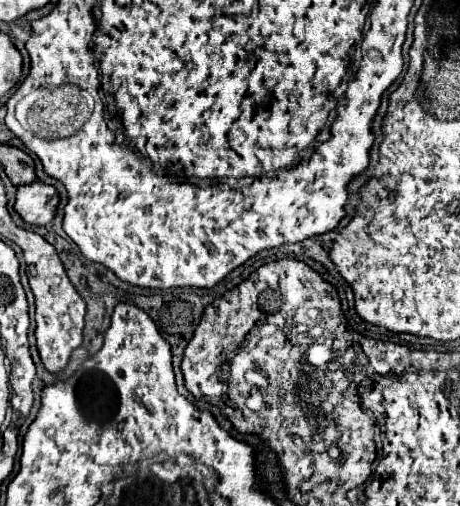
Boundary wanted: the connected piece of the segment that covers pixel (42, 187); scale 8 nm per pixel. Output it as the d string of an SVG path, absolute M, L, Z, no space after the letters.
M42 181L20 185L16 189L16 213L26 223L50 225L58 207L58 191Z

